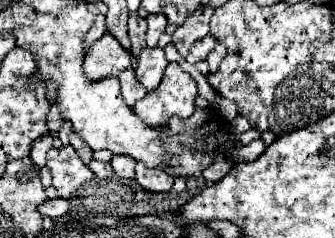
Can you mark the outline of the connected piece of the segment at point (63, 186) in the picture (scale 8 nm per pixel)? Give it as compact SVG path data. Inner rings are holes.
M72 146L50 148L46 154L46 166L52 174L52 186L60 198L70 198L84 182L94 178L94 172L80 160Z

